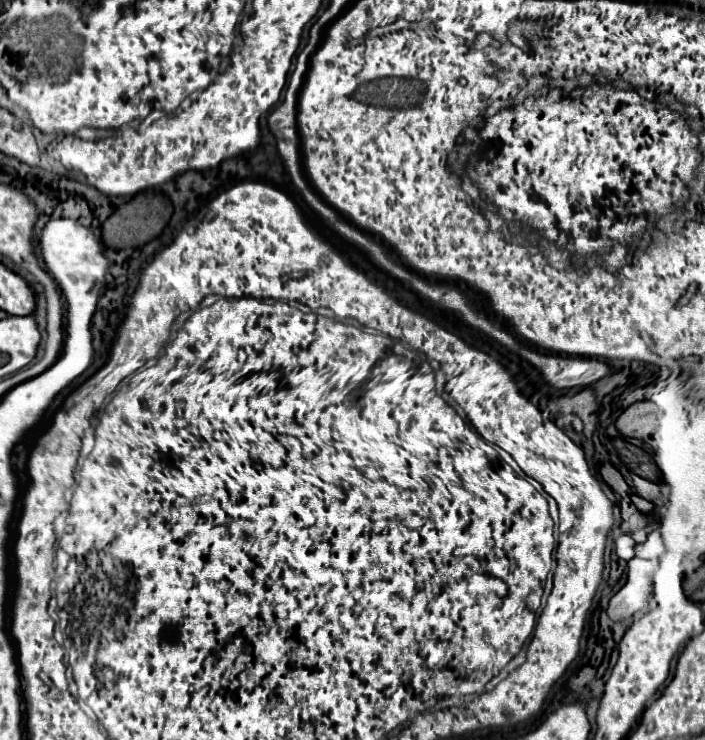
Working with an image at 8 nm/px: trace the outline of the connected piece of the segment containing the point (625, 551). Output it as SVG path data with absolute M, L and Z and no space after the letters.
M620 535L618 539L616 539L616 555L620 557L620 559L624 559L624 561L630 561L632 557L634 557L634 539L632 537L628 537L628 535Z

